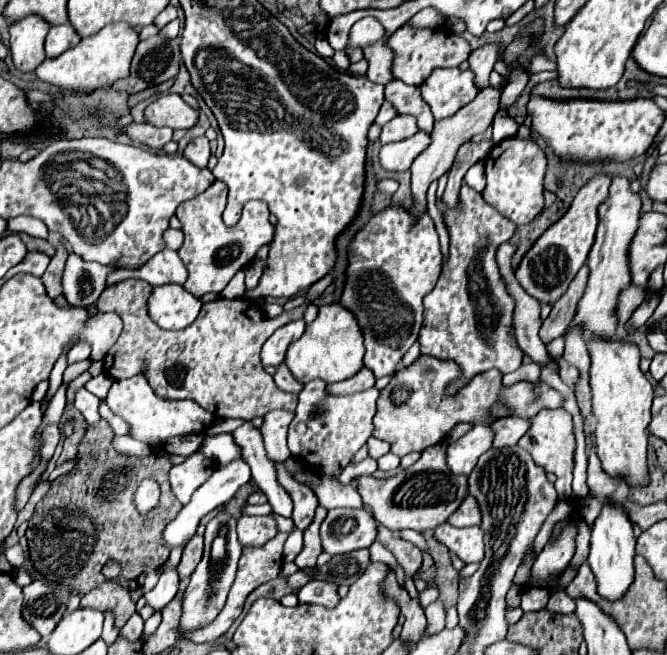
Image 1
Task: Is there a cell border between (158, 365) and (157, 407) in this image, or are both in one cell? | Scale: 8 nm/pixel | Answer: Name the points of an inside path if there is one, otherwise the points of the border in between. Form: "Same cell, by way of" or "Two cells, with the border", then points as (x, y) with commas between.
Two cells, with the border (114, 381), (131, 378), (144, 372), (156, 395), (165, 400), (192, 400), (199, 404), (201, 408), (211, 412), (216, 419)

